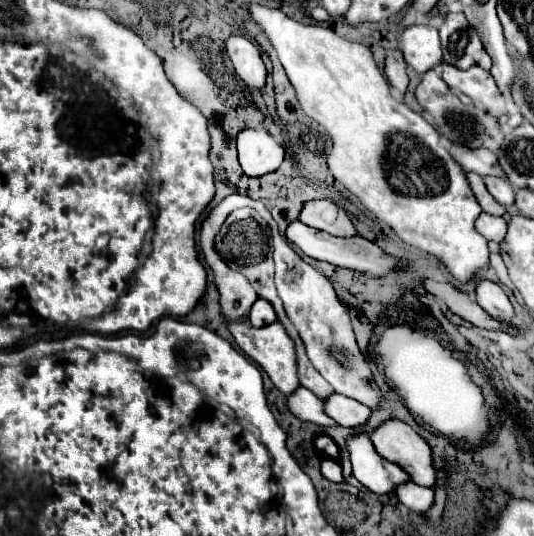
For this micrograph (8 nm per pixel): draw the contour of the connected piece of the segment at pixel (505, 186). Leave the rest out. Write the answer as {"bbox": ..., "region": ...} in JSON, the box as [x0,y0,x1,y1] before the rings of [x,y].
{"bbox":[483,177,515,205],"region":[[[485,177],[483,179],[485,185],[487,185],[487,191],[493,195],[495,201],[499,201],[501,205],[511,205],[513,199],[515,199],[515,191],[511,187],[511,183],[503,177]]]}

